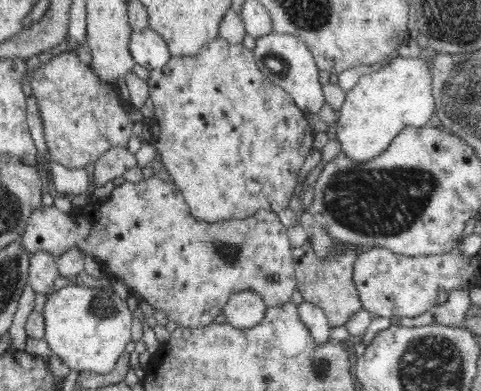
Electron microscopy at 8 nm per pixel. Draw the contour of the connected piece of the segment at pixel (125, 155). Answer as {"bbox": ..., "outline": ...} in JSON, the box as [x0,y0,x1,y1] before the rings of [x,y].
{"bbox":[93,145,138,186],"outline":[[[119,145],[111,147],[94,162],[93,182],[95,186],[102,186],[123,176],[126,170],[134,166],[138,166],[137,159],[131,151]]]}

